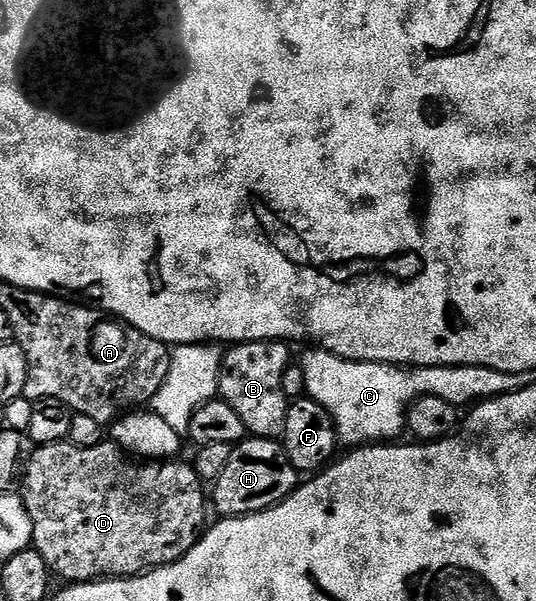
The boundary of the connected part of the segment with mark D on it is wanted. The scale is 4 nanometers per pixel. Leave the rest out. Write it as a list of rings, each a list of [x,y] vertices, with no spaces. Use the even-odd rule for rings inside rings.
[[[67,440],[55,442],[49,446],[36,446],[32,455],[28,458],[28,466],[24,469],[22,479],[22,497],[26,504],[26,512],[30,512],[32,521],[32,546],[46,560],[48,569],[57,579],[65,578],[68,584],[82,582],[99,582],[109,578],[139,578],[150,570],[157,570],[163,566],[174,564],[194,544],[200,541],[206,527],[209,525],[208,510],[210,514],[210,498],[204,495],[206,483],[198,476],[195,465],[191,461],[181,460],[137,460],[133,455],[124,451],[111,440],[105,440],[94,444],[94,448],[78,448],[74,443]]]

